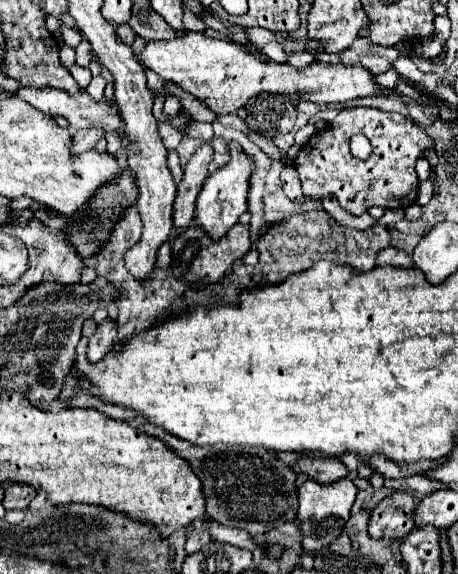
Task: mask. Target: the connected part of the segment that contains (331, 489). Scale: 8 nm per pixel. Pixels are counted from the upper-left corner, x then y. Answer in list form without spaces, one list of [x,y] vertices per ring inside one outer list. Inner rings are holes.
[[[348,477],[328,483],[328,485],[320,485],[308,479],[306,483],[298,487],[298,519],[300,519],[300,529],[304,533],[302,547],[306,551],[320,551],[324,547],[330,547],[340,537],[350,517],[350,509],[356,501],[356,493],[358,489]]]

